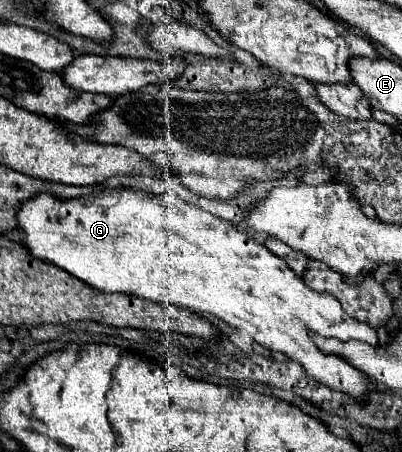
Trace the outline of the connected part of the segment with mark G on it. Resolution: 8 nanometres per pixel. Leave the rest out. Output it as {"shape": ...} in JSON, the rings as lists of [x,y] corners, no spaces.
{"shape":[[[118,187],[98,195],[86,195],[82,199],[54,199],[54,195],[42,193],[22,203],[22,207],[16,211],[16,221],[22,245],[34,259],[50,263],[98,291],[132,293],[142,299],[168,303],[198,313],[210,313],[222,319],[226,325],[250,333],[250,337],[262,347],[284,353],[292,361],[298,361],[306,369],[308,377],[314,377],[332,389],[360,397],[370,387],[370,379],[344,359],[320,353],[308,337],[308,329],[322,337],[336,337],[340,341],[358,339],[370,345],[378,345],[376,331],[360,321],[346,321],[346,313],[332,295],[322,295],[308,289],[278,255],[254,241],[244,229],[210,215],[200,207],[180,201],[174,191],[150,195],[146,191]]]}

